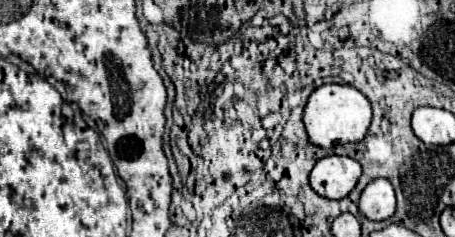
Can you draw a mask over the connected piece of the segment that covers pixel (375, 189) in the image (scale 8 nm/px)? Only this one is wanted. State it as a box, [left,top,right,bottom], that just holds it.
[358,178,396,220]

